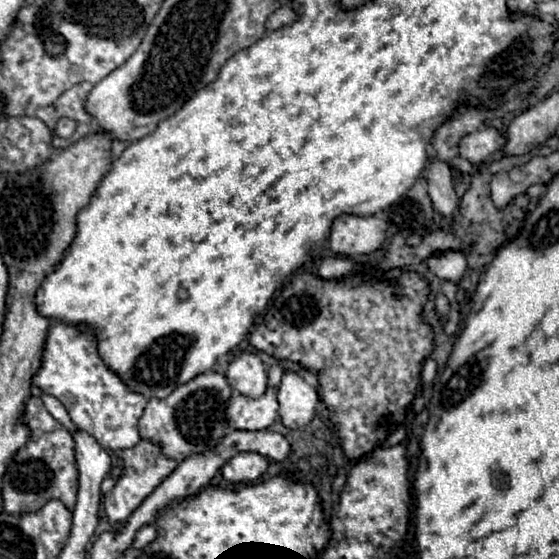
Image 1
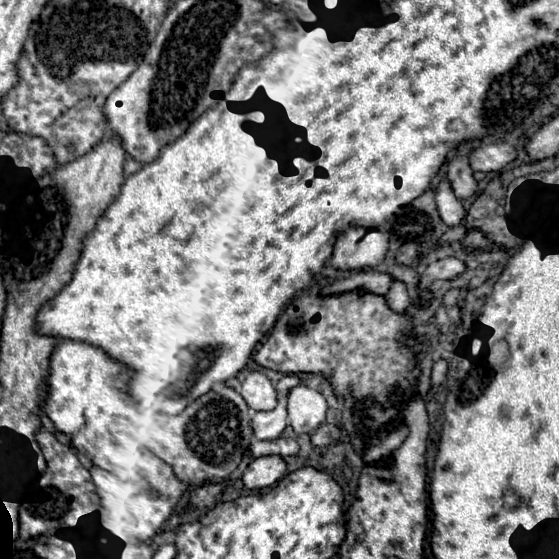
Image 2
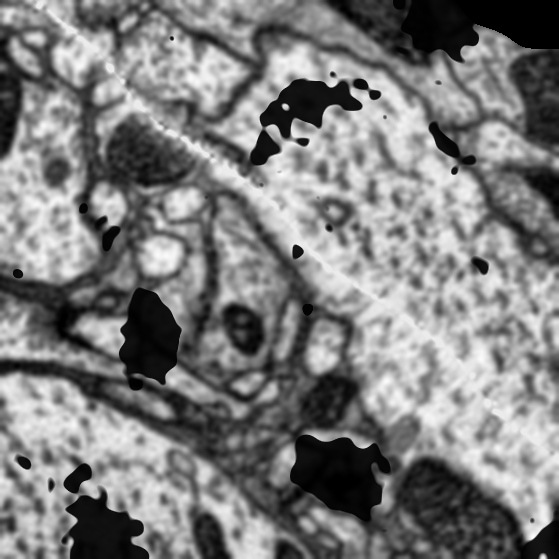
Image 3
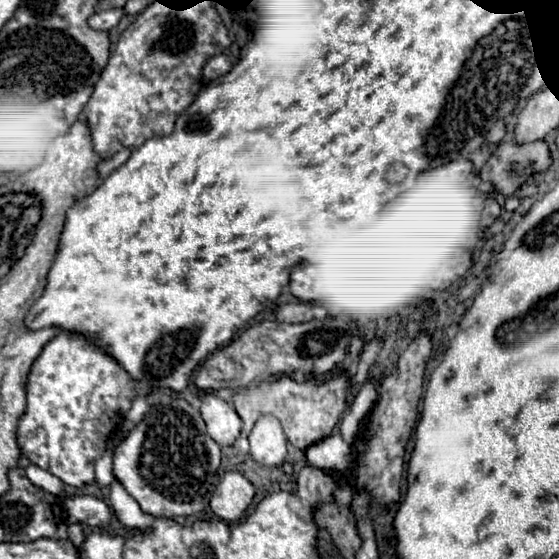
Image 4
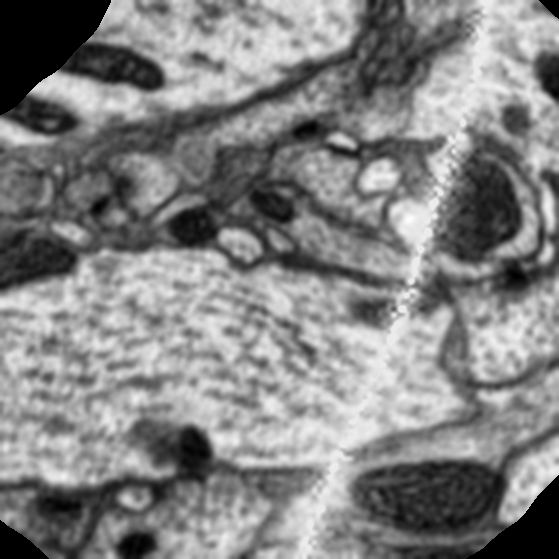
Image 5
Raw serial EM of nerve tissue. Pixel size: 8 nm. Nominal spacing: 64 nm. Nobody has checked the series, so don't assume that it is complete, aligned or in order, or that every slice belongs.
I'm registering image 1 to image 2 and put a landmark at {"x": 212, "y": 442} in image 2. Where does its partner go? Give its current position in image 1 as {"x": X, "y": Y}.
{"x": 196, "y": 426}

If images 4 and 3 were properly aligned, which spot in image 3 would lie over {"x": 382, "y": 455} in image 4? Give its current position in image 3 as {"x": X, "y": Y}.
{"x": 123, "y": 387}

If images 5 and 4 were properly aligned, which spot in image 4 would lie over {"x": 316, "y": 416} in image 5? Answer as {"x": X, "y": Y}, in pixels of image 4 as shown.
{"x": 140, "y": 223}

